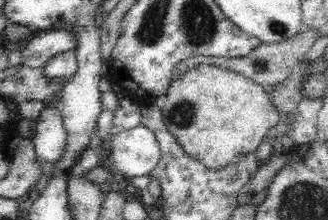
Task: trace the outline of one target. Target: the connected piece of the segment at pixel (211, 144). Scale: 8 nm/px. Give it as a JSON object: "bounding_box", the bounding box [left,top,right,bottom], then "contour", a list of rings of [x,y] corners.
{"bounding_box":[160,64,280,172],"contour":[[[200,64],[173,80],[160,105],[168,132],[181,149],[212,172],[253,156],[280,121],[270,93],[231,69]]]}

